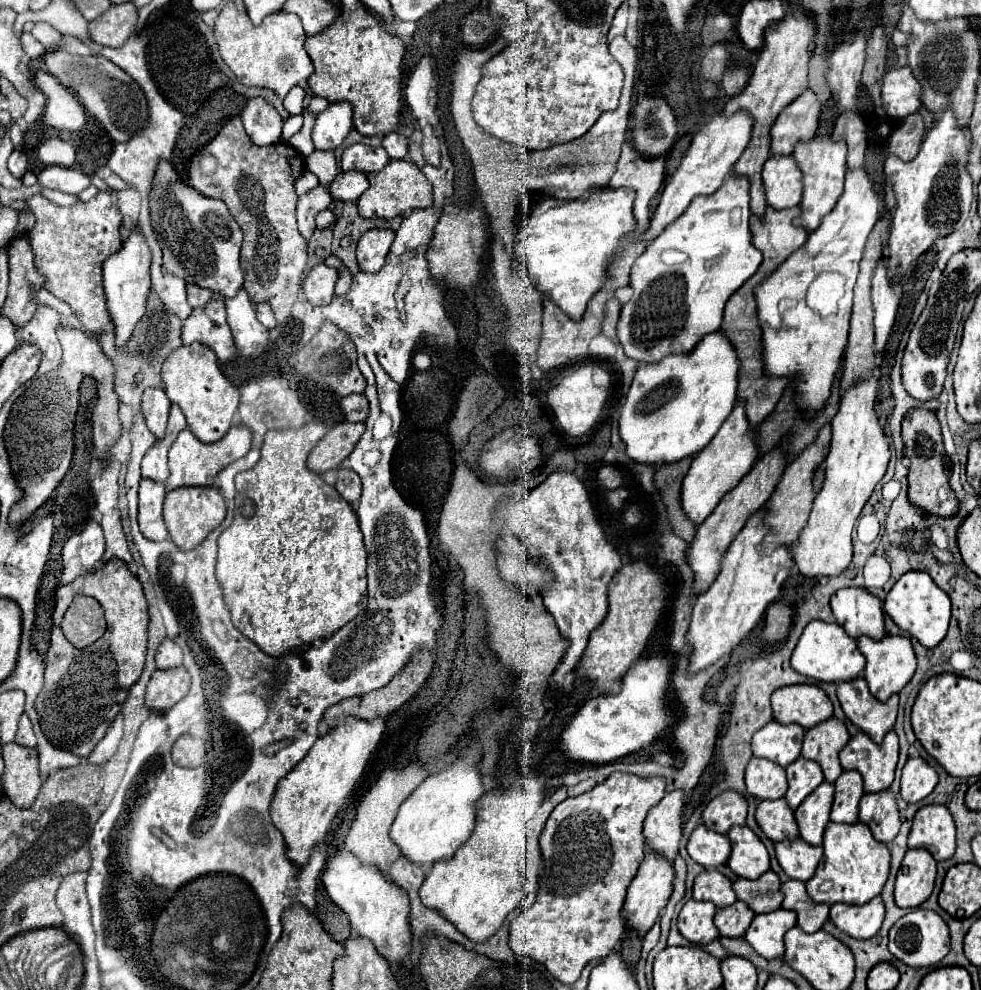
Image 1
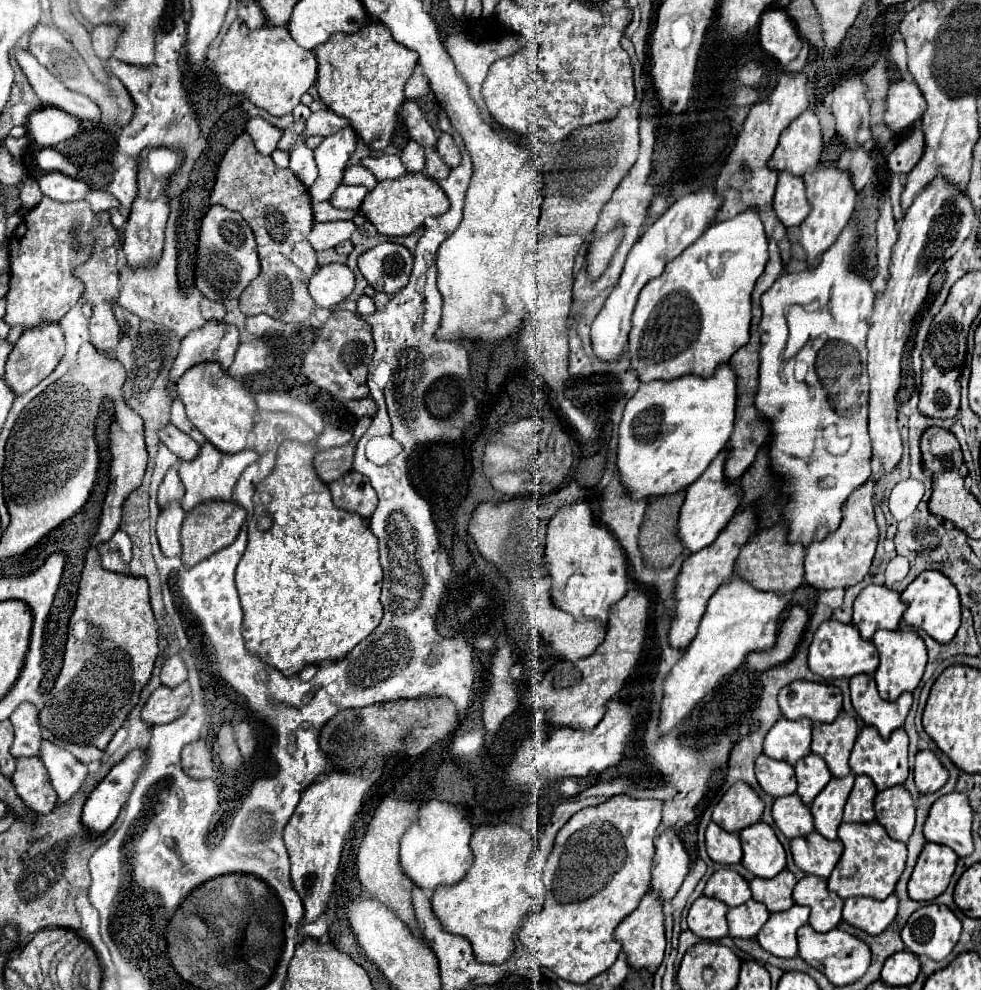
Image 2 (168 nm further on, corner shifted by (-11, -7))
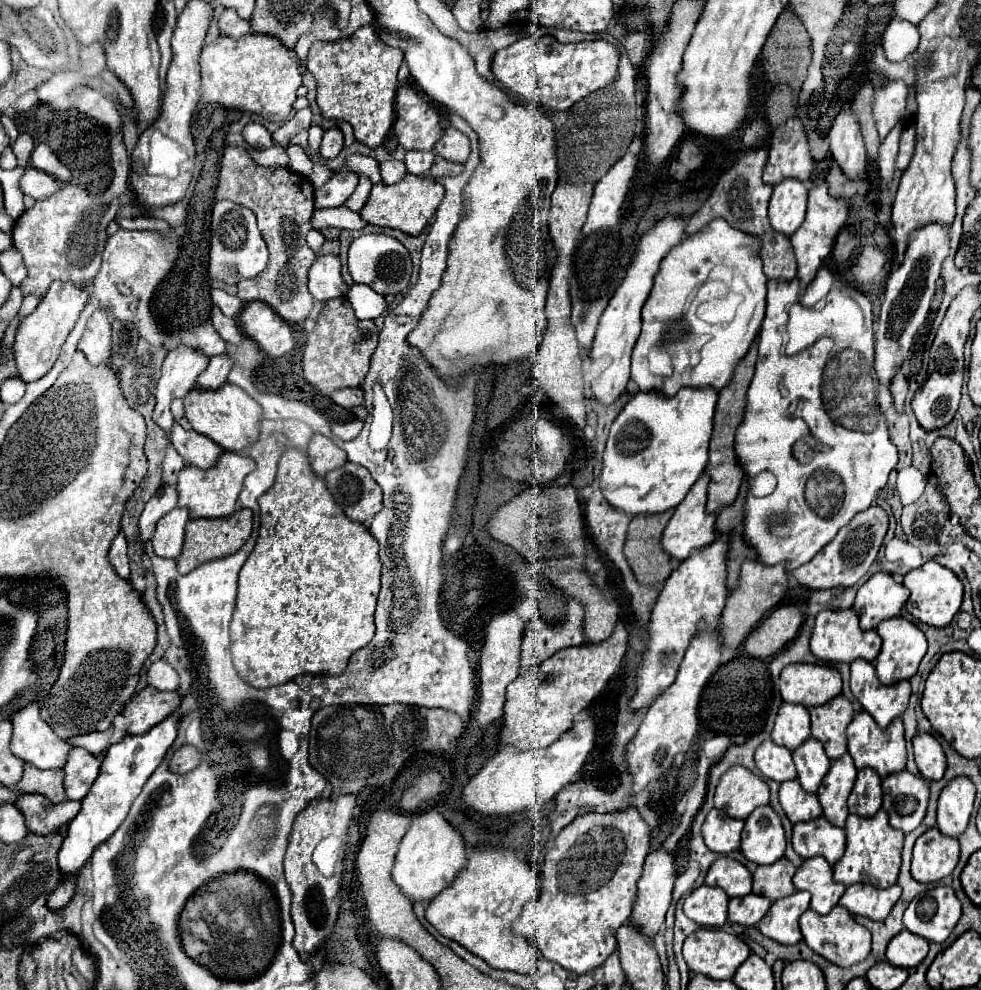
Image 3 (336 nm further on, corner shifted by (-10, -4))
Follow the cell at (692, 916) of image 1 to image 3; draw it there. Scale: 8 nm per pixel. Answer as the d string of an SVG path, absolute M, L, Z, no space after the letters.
M702 885L684 901L686 917L702 927L722 927L726 923L726 911L728 895L720 887Z

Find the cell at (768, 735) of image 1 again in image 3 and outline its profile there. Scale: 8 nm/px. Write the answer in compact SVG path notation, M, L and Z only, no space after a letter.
M782 703L776 725L772 729L772 741L790 751L800 747L806 739L810 739L810 717L808 709L802 705Z

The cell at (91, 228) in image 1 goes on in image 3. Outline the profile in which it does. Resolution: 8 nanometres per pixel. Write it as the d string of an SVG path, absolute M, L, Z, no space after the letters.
M98 309L88 319L88 325L86 325L84 335L78 343L78 349L88 357L88 361L92 365L100 365L100 363L108 361L110 345L112 345L110 319L104 309Z

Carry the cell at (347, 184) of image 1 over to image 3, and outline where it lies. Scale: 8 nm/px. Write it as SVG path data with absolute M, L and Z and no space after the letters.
M338 171L332 175L328 183L324 183L320 189L316 189L314 199L318 209L328 209L328 207L340 207L344 201L354 193L358 185L358 175L348 173L348 171Z

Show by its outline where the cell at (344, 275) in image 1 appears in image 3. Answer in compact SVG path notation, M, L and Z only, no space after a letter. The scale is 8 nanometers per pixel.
M352 285L348 291L348 301L352 303L358 319L376 319L386 309L384 297L366 285Z

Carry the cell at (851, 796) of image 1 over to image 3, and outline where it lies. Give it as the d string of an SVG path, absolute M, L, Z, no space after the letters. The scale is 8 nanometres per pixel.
M874 769L858 771L854 789L848 797L848 811L860 817L872 817L882 805L882 779Z

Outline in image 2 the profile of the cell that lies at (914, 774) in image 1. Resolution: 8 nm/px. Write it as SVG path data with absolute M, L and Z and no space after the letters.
M927 748L919 750L919 754L915 758L913 774L915 774L917 790L921 794L939 790L947 782L947 778L949 778L949 774L947 774L945 766L941 764L941 760L931 750L927 750Z

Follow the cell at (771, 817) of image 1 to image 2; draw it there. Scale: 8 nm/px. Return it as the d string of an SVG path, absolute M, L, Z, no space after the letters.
M787 794L777 798L773 804L773 820L777 828L791 840L797 836L807 836L813 832L813 818L809 806L799 802L797 794Z

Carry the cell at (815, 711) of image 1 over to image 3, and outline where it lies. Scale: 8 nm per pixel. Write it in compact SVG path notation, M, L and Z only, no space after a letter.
M794 663L780 675L780 695L786 703L804 707L826 705L842 691L840 673L834 667Z

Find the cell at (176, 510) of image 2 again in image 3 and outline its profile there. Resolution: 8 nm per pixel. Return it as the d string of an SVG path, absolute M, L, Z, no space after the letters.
M176 507L158 521L156 531L152 535L152 545L160 557L178 559L184 543L184 525L188 519L188 511Z

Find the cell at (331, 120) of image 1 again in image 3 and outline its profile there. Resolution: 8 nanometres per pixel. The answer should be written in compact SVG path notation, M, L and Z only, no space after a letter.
M332 127L324 133L322 137L322 145L320 145L320 155L324 159L334 159L344 147L344 135L338 127Z

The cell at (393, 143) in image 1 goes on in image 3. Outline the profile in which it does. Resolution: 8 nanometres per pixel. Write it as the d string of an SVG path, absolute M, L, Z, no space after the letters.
M406 151L404 163L406 163L408 173L424 175L432 167L434 159L436 159L436 155L432 151Z

